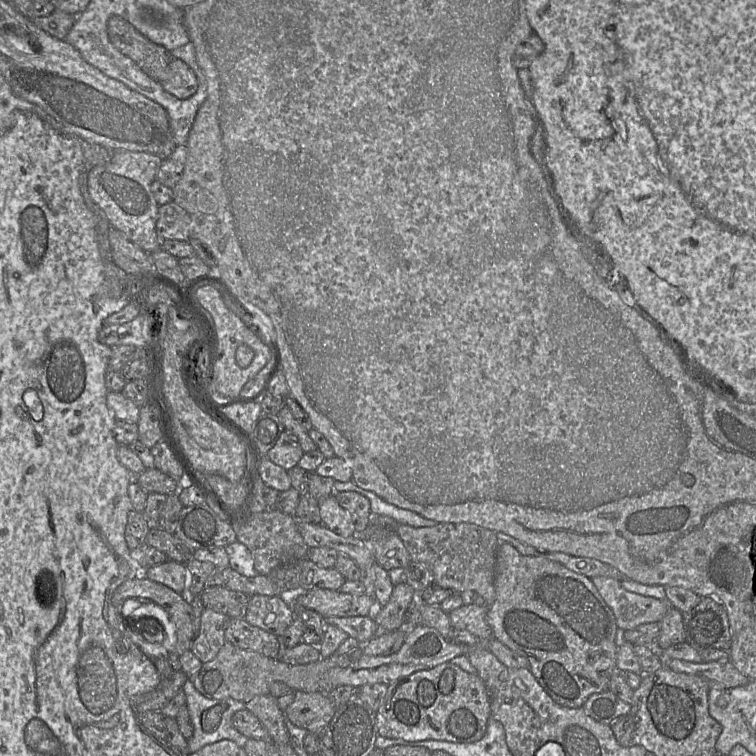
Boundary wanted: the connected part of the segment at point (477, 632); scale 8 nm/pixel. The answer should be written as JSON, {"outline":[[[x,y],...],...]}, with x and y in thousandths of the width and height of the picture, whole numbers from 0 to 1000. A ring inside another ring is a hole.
{"outline":[[[611,800],[597,808],[594,817],[599,832],[618,833],[635,849],[643,849],[651,843],[651,832],[644,824],[643,800]]]}

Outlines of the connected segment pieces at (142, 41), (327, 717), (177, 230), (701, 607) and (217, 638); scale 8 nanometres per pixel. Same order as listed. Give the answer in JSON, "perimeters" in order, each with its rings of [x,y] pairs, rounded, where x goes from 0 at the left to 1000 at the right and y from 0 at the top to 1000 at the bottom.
{"perimeters":[[[[159,21],[144,24],[142,44],[148,60],[198,103],[210,110],[222,103],[230,77],[218,62],[198,54]]],[[[388,915],[389,927],[376,939],[377,950],[409,970],[423,970],[439,952],[444,934],[431,915]]],[[[230,266],[210,272],[206,308],[212,317],[251,316],[251,287]]],[[[929,790],[913,808],[903,811],[905,845],[926,866],[930,861],[955,858],[963,861],[967,854],[967,833],[963,815],[956,800],[939,790]]],[[[270,804],[267,808],[265,835],[251,858],[267,877],[283,872],[295,856],[302,820],[303,816],[280,806]]]]}

